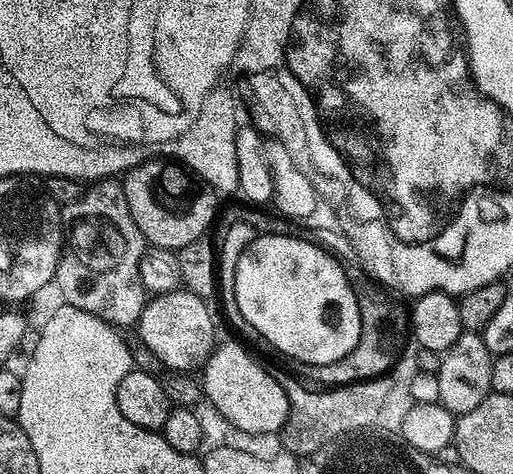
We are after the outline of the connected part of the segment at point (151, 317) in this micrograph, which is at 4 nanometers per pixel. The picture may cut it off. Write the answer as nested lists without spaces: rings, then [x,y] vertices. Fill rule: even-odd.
[[[186,289],[149,297],[138,323],[144,346],[172,372],[196,372],[203,367],[218,345],[216,322],[212,319],[209,303]]]

